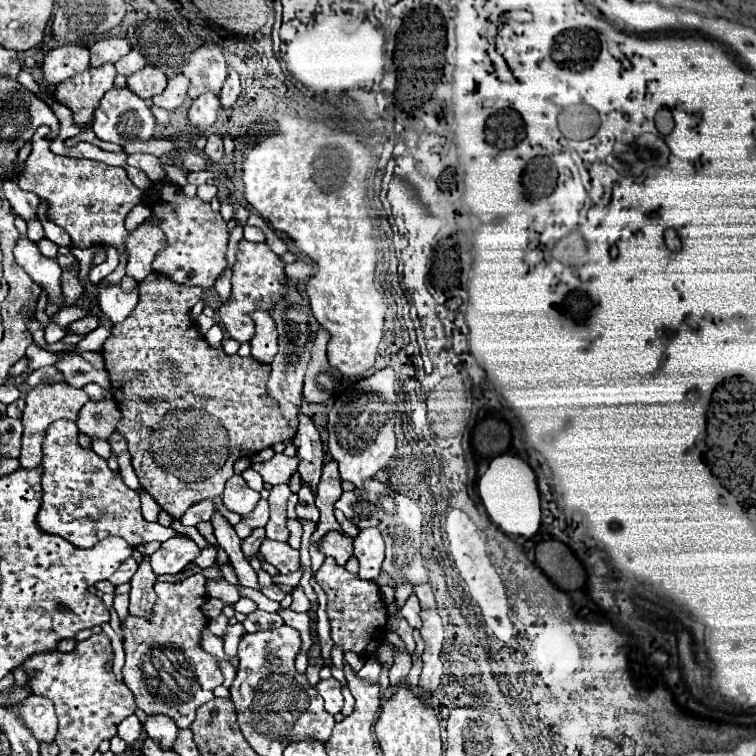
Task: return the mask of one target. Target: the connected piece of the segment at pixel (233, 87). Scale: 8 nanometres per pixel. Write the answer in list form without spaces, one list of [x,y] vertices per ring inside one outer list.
[[[229,69],[229,77],[227,77],[227,81],[225,81],[225,85],[223,85],[221,93],[219,93],[219,101],[221,101],[223,111],[227,111],[227,109],[231,109],[235,105],[235,101],[239,97],[239,91],[241,91],[239,77],[237,77],[237,73],[233,69]]]

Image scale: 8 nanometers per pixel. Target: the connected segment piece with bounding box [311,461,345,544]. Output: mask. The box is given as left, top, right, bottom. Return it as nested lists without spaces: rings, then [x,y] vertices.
[[[329,461],[329,463],[323,467],[321,481],[319,481],[319,485],[317,485],[315,505],[319,509],[320,518],[311,537],[312,544],[317,543],[317,539],[319,539],[323,533],[327,533],[331,530],[339,530],[341,533],[345,533],[334,516],[334,504],[343,492],[341,482],[339,471],[337,471],[337,463],[335,463],[335,461]]]

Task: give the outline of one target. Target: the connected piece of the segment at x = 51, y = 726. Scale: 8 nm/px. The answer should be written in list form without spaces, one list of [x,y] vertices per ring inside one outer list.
[[[31,695],[23,705],[11,705],[11,713],[19,713],[19,717],[23,717],[23,723],[39,743],[53,743],[57,735],[57,715],[51,701]]]

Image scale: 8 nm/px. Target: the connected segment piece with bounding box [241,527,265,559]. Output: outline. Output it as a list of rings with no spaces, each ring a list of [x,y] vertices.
[[[263,527],[255,529],[247,539],[243,539],[243,541],[241,541],[243,555],[245,555],[245,557],[249,557],[249,559],[251,559],[251,557],[255,557],[263,539],[265,539],[265,529],[263,529]]]

